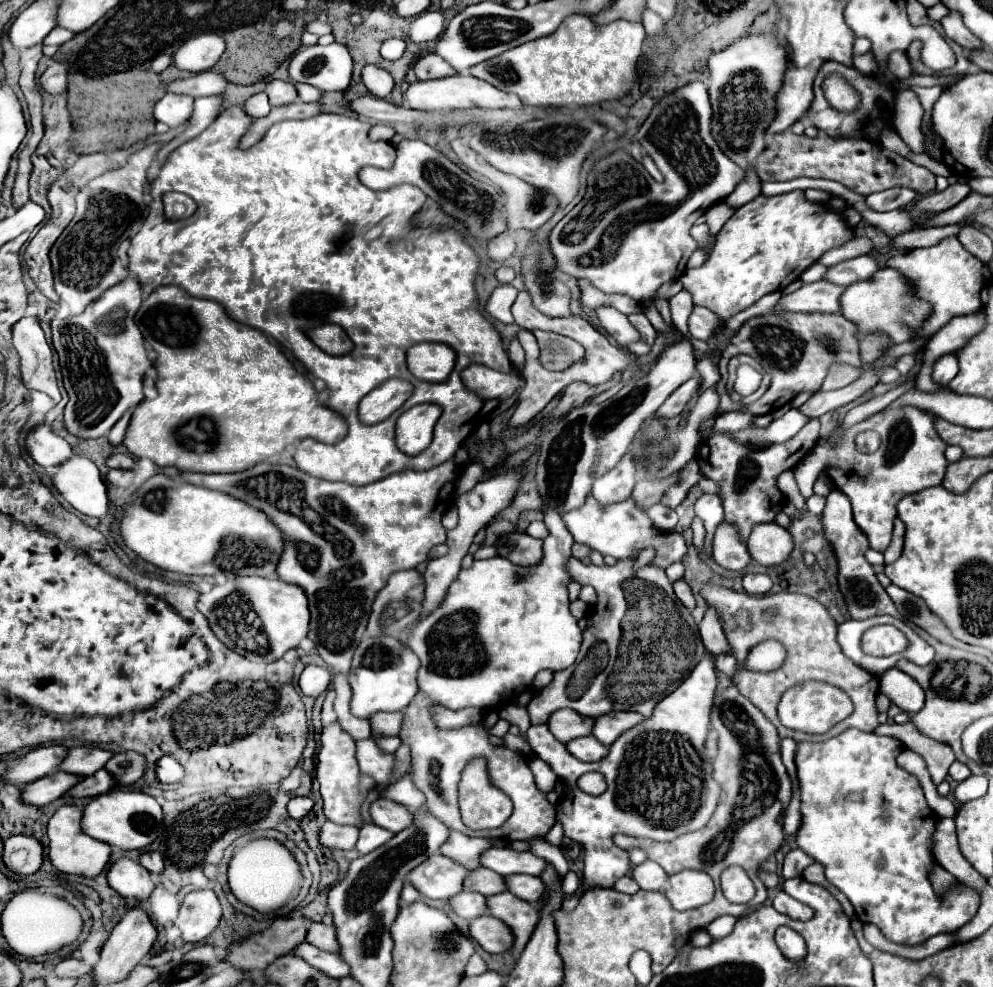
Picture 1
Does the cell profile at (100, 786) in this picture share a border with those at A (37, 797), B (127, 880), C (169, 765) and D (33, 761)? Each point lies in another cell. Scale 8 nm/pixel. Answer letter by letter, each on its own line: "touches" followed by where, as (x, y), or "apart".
A: touches (74, 786)
B: apart
C: apart
D: apart

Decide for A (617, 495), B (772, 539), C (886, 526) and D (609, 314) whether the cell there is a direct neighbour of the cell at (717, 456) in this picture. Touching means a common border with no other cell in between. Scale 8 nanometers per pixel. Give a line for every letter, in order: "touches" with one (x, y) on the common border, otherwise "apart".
A: apart
B: touches (755, 525)
C: touches (806, 454)
D: apart

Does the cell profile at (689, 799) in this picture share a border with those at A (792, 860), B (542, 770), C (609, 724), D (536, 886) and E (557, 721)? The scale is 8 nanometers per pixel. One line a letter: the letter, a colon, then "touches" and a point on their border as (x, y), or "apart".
A: apart
B: touches (548, 765)
C: touches (626, 730)
D: apart
E: touches (554, 735)

